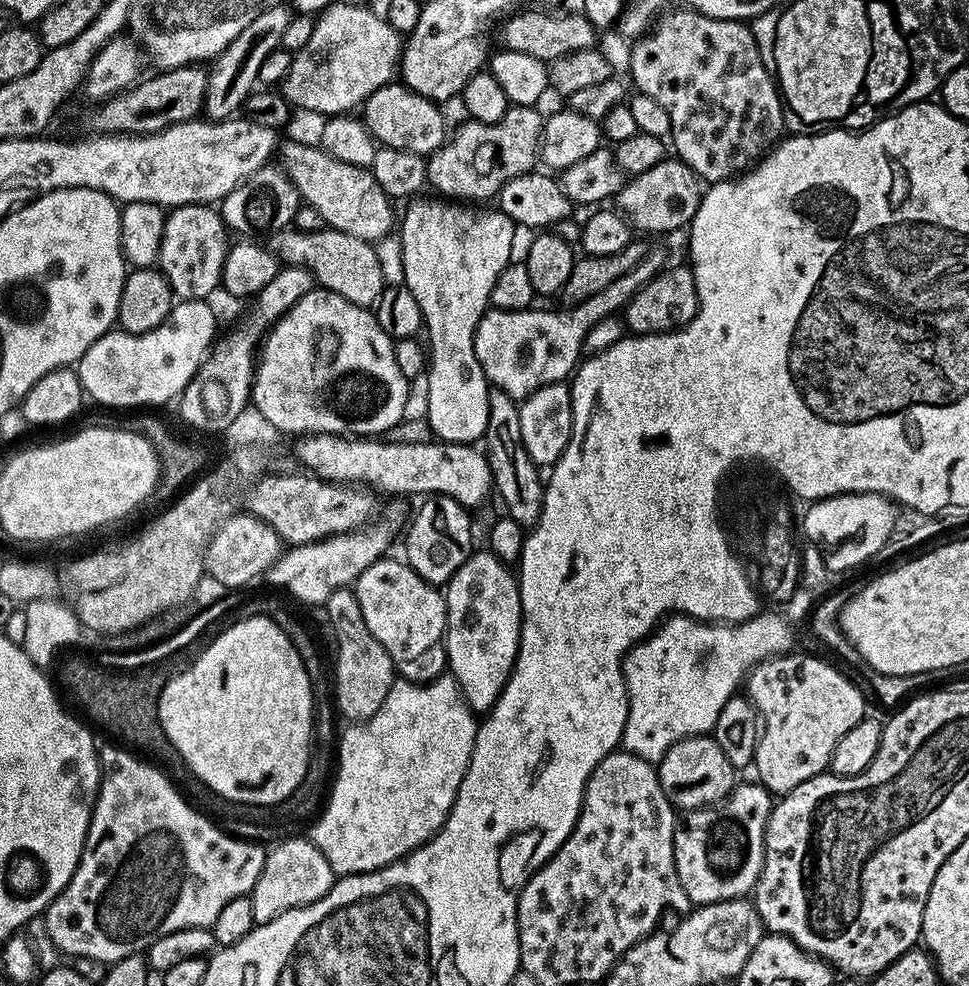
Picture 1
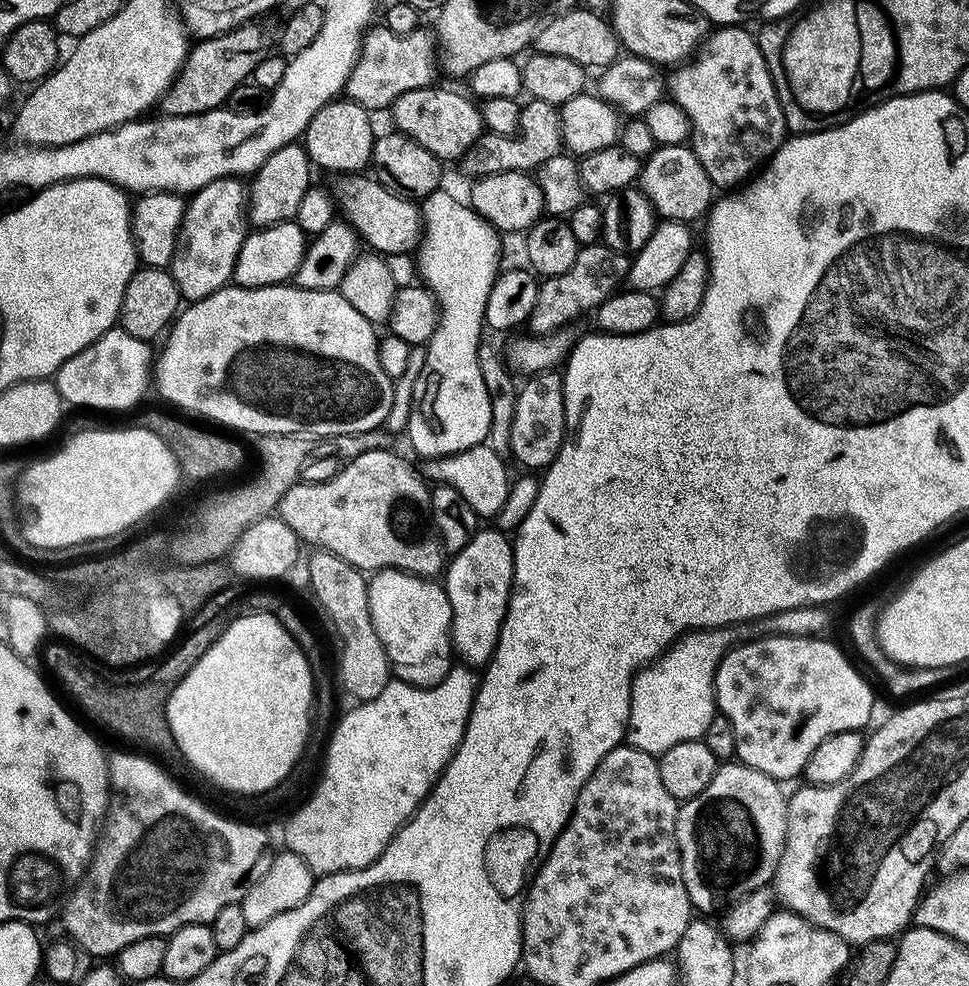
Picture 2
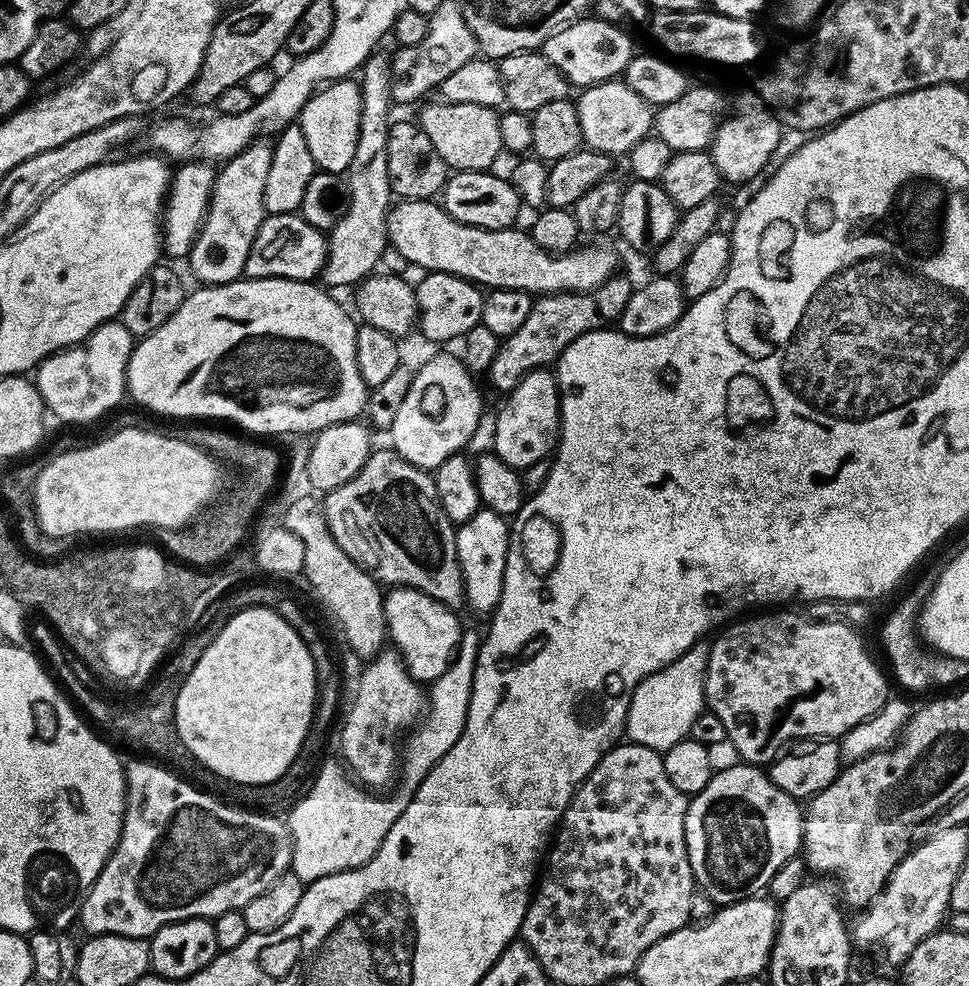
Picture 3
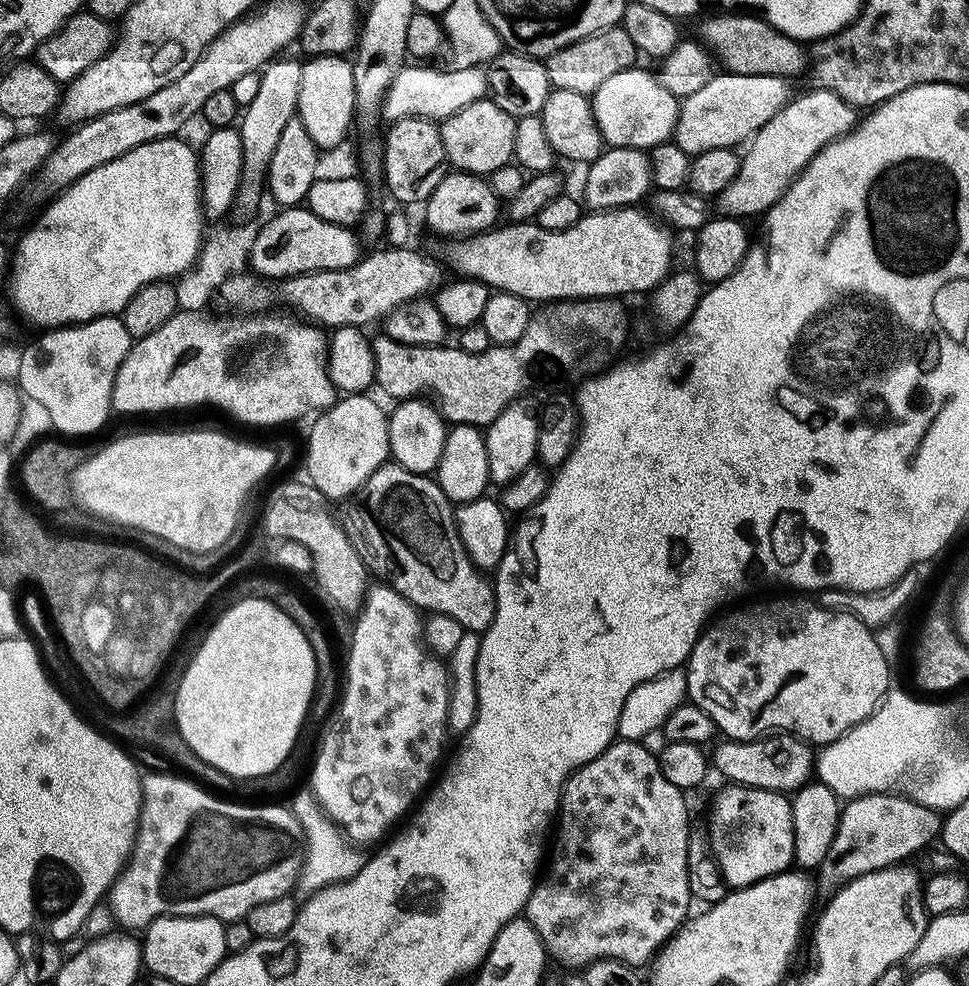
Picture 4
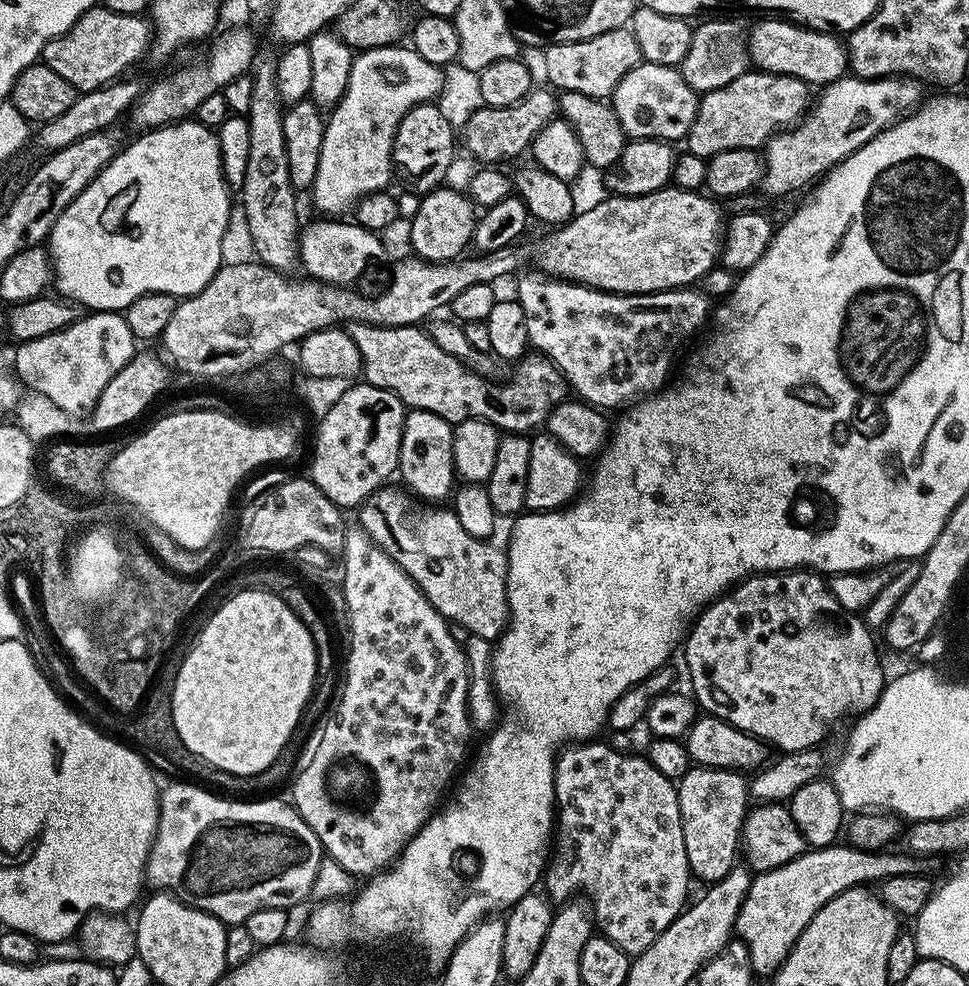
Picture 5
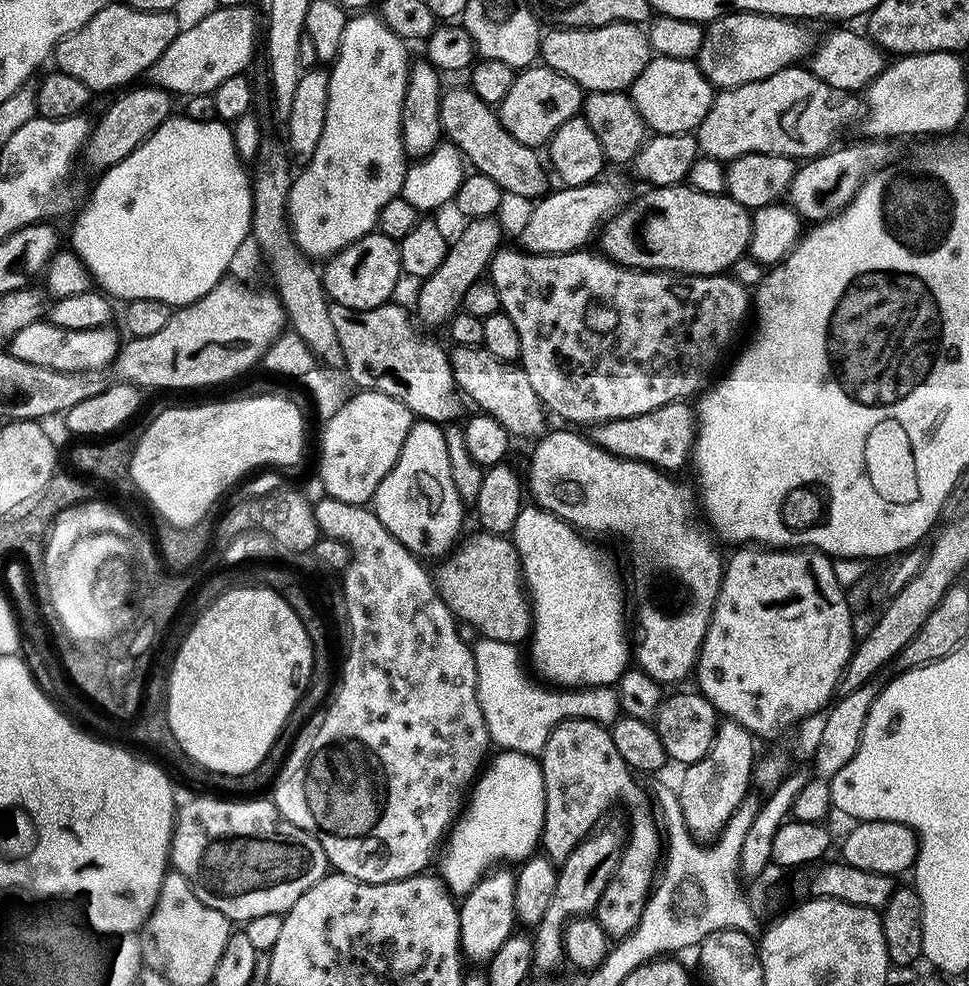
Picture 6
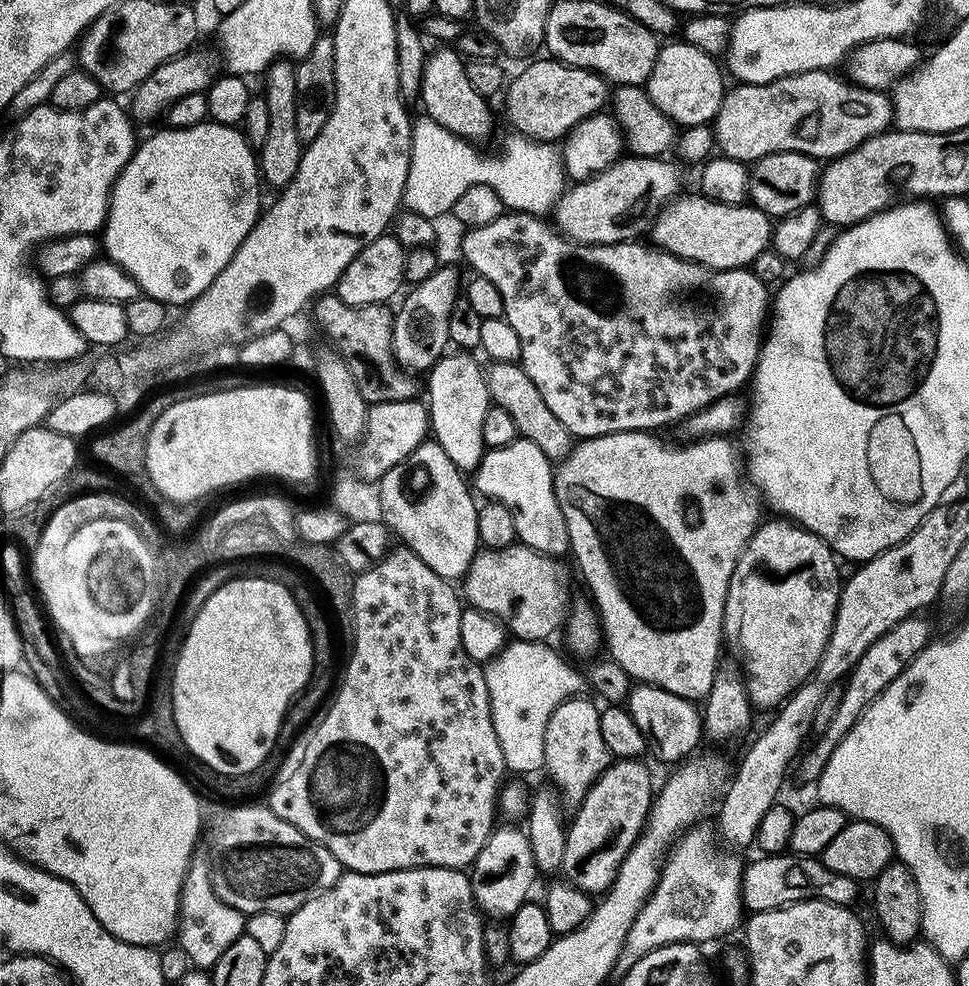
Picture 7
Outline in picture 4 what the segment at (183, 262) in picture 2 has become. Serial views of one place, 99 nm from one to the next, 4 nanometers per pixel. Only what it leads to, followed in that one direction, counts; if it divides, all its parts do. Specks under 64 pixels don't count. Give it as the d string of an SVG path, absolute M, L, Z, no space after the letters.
M298 59L271 61L263 71L259 92L253 102L246 105L238 127L243 144L243 176L240 179L237 205L250 208L259 204L267 181L268 164L278 146L279 135L296 113L298 92L301 90L303 63Z

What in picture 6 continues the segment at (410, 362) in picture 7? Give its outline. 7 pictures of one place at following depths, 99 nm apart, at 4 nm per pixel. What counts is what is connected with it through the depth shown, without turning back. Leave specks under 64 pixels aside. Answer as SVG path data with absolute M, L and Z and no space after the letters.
M483 216L477 220L468 220L465 228L461 230L460 237L449 243L448 253L442 258L442 266L438 266L438 270L434 270L434 274L423 277L420 293L416 296L416 312L415 315L425 320L428 324L440 324L452 319L454 313L463 305L466 290L470 290L470 286L474 286L474 282L481 279L489 271L493 256L496 255L501 247L504 232L500 229L499 219L496 216Z

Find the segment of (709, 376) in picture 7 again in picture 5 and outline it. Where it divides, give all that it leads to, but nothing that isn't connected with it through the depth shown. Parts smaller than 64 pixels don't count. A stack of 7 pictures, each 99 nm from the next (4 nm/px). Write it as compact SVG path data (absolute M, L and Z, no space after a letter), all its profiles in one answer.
M536 270L526 273L517 282L514 298L522 306L522 314L526 314L529 345L564 375L569 389L581 401L599 410L627 410L633 404L639 404L641 400L661 391L669 383L668 375L672 372L672 363L675 362L680 347L704 323L709 323L714 308L709 296L696 286L624 296L621 292L599 292L585 284L558 280Z

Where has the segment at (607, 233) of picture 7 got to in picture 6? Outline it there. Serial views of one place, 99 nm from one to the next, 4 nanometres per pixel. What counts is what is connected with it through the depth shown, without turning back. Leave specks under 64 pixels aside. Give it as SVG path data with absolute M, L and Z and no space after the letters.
M597 179L591 184L577 188L557 187L539 197L531 205L532 217L520 228L519 247L525 252L542 254L562 254L574 252L585 247L588 239L599 233L602 225L611 220L621 208L625 207L624 188L612 180Z

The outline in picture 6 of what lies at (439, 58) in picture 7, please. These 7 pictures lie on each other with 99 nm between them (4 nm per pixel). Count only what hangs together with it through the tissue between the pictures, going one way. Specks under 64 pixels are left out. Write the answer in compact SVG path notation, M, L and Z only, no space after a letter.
M471 87L452 88L449 92L447 89L441 95L440 126L443 135L456 145L465 161L475 171L486 174L486 178L494 178L494 182L498 182L500 189L509 197L521 196L527 202L532 202L549 191L549 173L541 153L511 136L502 126L497 109L482 102L482 98L478 98Z

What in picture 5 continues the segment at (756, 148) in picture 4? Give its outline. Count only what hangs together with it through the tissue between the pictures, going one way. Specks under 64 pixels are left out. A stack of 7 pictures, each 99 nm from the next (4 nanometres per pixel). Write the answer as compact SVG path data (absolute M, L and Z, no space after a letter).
M851 74L823 85L819 89L820 97L817 100L815 97L814 103L795 127L777 132L764 145L763 195L768 198L788 196L808 183L811 185L819 181L829 168L919 108L926 96L924 88L920 80L910 76L883 76L880 80L864 80L861 76Z

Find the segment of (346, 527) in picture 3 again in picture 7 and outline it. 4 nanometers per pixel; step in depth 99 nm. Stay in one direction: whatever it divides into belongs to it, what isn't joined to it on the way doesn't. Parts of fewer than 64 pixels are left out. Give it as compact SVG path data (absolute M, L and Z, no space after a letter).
M519 542L508 548L484 548L477 551L476 557L472 559L466 570L462 581L463 599L469 609L476 609L491 616L515 639L547 641L552 638L548 636L565 627L570 605L573 603L572 588L568 585L568 572L560 563L557 557L544 556L538 550L528 548Z

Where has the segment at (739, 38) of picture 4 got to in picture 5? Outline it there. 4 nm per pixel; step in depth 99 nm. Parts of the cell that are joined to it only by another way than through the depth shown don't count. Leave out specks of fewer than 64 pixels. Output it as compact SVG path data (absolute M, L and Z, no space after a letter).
M788 18L764 19L768 20L758 21L746 32L748 58L759 71L793 76L810 86L829 84L849 71L848 50L839 35L828 30L810 28Z

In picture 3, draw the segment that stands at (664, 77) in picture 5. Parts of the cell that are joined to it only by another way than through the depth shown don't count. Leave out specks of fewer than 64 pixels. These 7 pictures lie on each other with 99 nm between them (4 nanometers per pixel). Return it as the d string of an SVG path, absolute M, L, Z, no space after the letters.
M619 79L607 80L604 84L585 87L580 97L575 97L580 139L596 152L606 152L616 158L627 154L642 138L650 135L654 128L654 108L630 90L630 86Z

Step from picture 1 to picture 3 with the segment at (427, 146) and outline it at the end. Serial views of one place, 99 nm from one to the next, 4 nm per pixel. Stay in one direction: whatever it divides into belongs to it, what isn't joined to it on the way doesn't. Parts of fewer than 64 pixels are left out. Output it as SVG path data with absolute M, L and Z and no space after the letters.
M474 102L439 103L425 103L418 123L430 142L434 142L434 150L438 150L442 162L446 162L449 169L456 172L482 172L491 169L491 164L502 156L504 146L497 109L478 106Z

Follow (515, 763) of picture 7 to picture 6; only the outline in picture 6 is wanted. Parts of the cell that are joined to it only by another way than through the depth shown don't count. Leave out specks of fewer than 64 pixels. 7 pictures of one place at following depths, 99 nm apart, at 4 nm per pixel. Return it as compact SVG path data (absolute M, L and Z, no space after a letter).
M483 638L476 641L478 641L477 644L471 645L471 650L478 670L478 702L482 706L482 718L486 718L489 741L497 749L539 757L540 751L546 746L546 738L550 738L553 730L564 720L589 720L595 724L611 726L620 719L622 715L620 697L615 687L569 690L559 686L549 686L530 675L529 669L526 667L525 657L524 660L520 657L521 649L517 645Z

